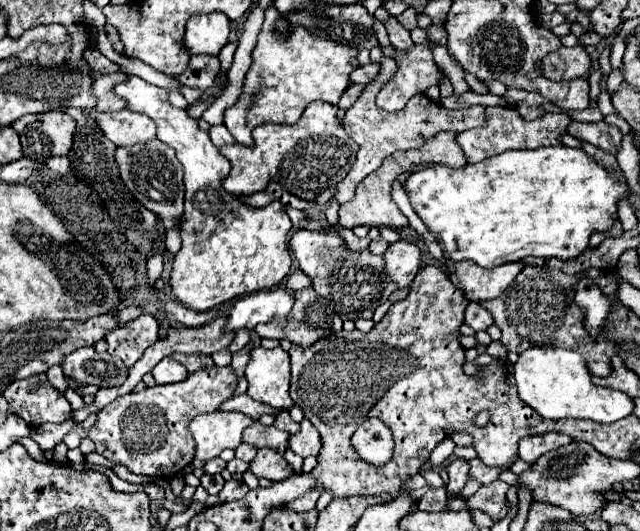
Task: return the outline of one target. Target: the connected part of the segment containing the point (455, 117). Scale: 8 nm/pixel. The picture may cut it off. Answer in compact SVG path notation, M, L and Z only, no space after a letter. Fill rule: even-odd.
M385 57L381 61L381 73L379 77L365 87L365 91L361 93L361 97L357 99L357 103L353 107L347 109L347 115L343 119L343 127L347 129L347 135L359 143L359 153L357 153L357 161L355 165L351 167L351 171L347 173L347 177L337 185L337 191L335 191L335 201L339 205L351 201L353 193L355 193L355 187L367 177L371 175L375 169L381 167L383 159L389 157L391 153L399 151L399 149L417 149L421 147L429 137L433 137L435 133L439 131L447 131L447 129L453 129L457 133L461 131L467 131L467 129L475 129L475 127L483 127L485 125L485 107L483 105L475 105L475 107L469 107L469 109L459 109L459 111L451 111L451 109L445 109L443 105L437 103L437 109L435 109L435 103L427 97L427 95L415 95L409 99L407 107L401 109L401 111L395 111L395 113L387 113L383 109L379 109L375 105L375 95L379 93L379 89L393 77L393 73L397 71L397 63L389 57Z

